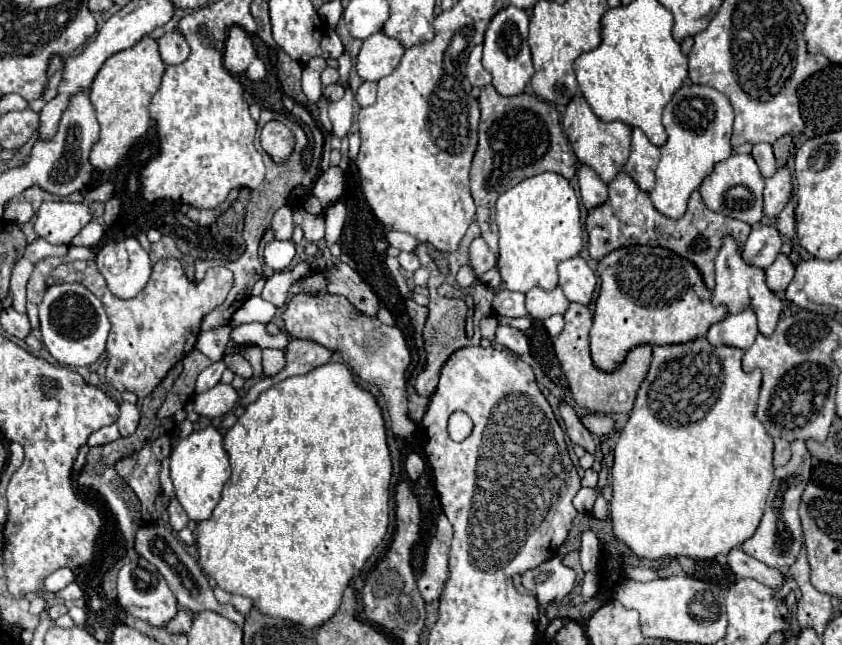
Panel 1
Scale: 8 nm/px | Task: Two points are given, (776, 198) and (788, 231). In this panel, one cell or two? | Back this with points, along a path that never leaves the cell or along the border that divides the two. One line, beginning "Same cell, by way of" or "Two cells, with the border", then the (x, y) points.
Two cells, with the border (777, 219), (779, 218), (779, 215), (782, 213), (784, 206), (788, 203), (788, 200), (792, 196)

